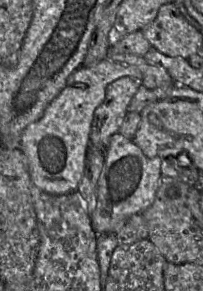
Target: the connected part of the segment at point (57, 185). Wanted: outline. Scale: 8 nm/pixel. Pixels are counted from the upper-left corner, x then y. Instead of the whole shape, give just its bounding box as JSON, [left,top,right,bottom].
[21,57,142,195]

